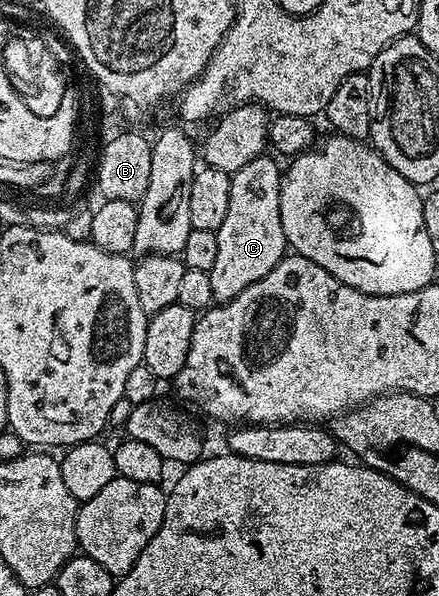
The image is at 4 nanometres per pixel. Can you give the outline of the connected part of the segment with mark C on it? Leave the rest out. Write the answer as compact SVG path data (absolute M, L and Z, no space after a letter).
M266 153L247 161L243 169L231 176L231 206L227 208L227 218L217 230L219 241L215 265L211 265L211 293L217 303L229 303L247 285L267 277L275 265L285 258L287 244L283 233L283 221L279 217L279 193L281 192L282 168L277 168L278 160Z

